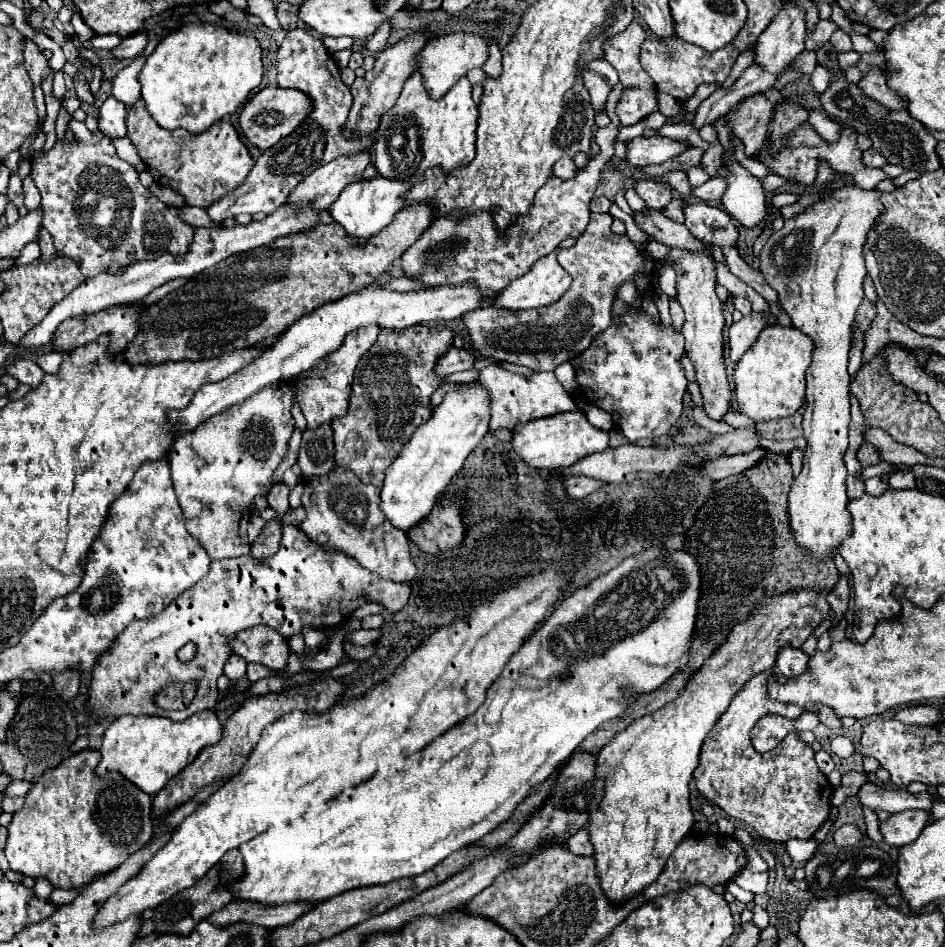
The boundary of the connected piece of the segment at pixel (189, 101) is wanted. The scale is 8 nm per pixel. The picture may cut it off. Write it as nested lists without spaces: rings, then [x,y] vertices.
[[[190,22],[180,30],[168,32],[168,36],[148,56],[142,72],[138,74],[138,80],[142,84],[142,98],[146,102],[146,110],[158,122],[158,126],[162,126],[164,130],[184,128],[190,134],[202,134],[220,118],[234,114],[248,100],[250,92],[260,86],[262,48],[254,36],[230,32],[216,24]]]

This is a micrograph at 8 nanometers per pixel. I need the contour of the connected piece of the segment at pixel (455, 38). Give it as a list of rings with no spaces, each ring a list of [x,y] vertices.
[[[444,34],[430,40],[416,56],[416,70],[422,74],[422,82],[430,98],[440,100],[466,72],[480,68],[488,58],[488,44],[476,34]]]

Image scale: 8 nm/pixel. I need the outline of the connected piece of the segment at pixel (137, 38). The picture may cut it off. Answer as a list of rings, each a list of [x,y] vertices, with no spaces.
[[[132,34],[128,38],[122,40],[122,44],[118,48],[114,48],[116,56],[120,58],[134,58],[144,50],[144,42],[146,42],[146,34]]]

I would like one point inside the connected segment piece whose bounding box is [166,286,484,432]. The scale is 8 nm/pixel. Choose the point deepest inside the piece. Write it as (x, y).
(305, 343)

